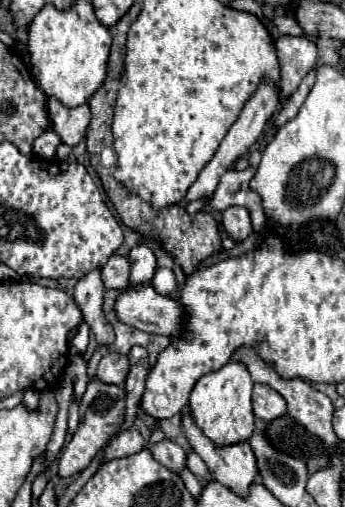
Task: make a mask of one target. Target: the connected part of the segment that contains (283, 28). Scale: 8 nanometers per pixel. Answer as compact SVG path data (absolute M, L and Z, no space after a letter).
M273 17L275 19L275 23L277 23L277 31L279 33L283 33L283 35L305 35L305 37L309 37L311 41L317 41L313 35L307 35L295 21L291 21L289 17Z

